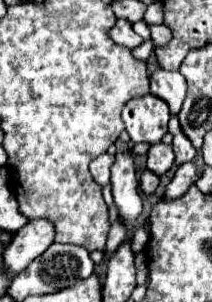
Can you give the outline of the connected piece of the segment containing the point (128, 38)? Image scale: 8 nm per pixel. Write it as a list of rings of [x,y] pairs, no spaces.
[[[119,19],[115,27],[109,31],[109,35],[117,45],[123,45],[127,49],[135,49],[143,43],[143,39],[131,29],[131,23],[125,23],[125,19]]]

